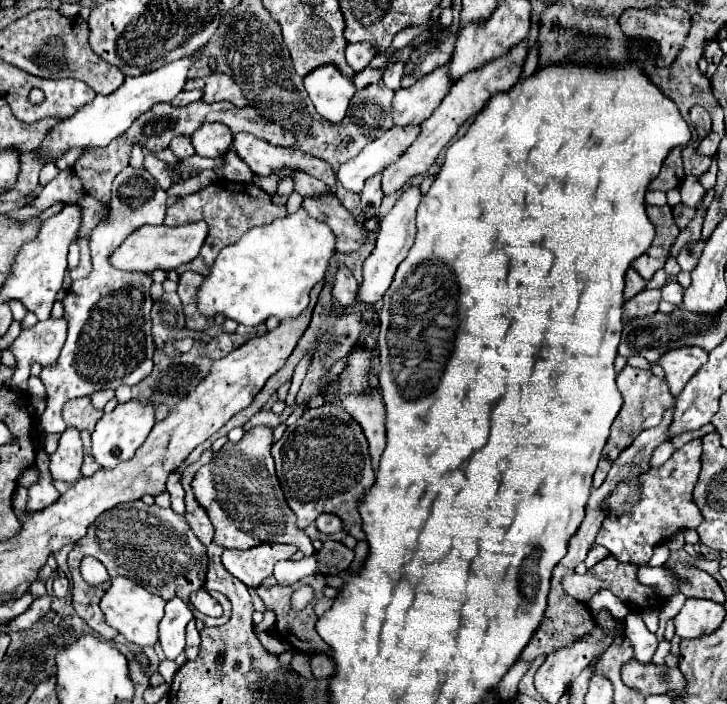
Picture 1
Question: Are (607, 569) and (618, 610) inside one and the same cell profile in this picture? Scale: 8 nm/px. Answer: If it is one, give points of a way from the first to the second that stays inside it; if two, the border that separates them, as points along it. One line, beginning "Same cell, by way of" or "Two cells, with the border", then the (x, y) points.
Two cells, with the border (587, 603), (591, 601), (591, 599), (601, 589), (606, 589), (611, 590), (621, 601), (625, 602), (625, 605), (629, 605), (629, 609), (632, 610)

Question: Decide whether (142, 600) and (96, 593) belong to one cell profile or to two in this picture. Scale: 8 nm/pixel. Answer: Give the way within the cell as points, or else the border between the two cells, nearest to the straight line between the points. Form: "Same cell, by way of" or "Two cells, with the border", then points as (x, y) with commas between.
Two cells, with the border (111, 581), (106, 594), (100, 600), (98, 610), (104, 613), (106, 622), (119, 633)

